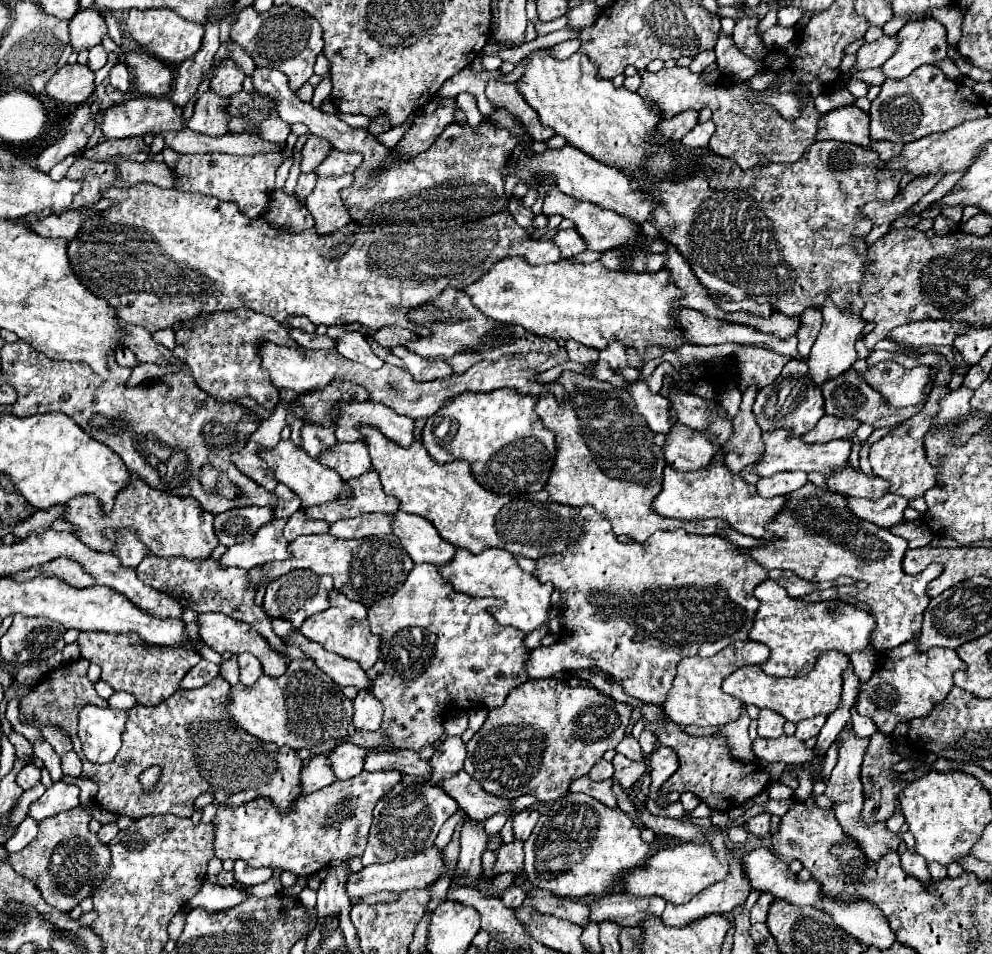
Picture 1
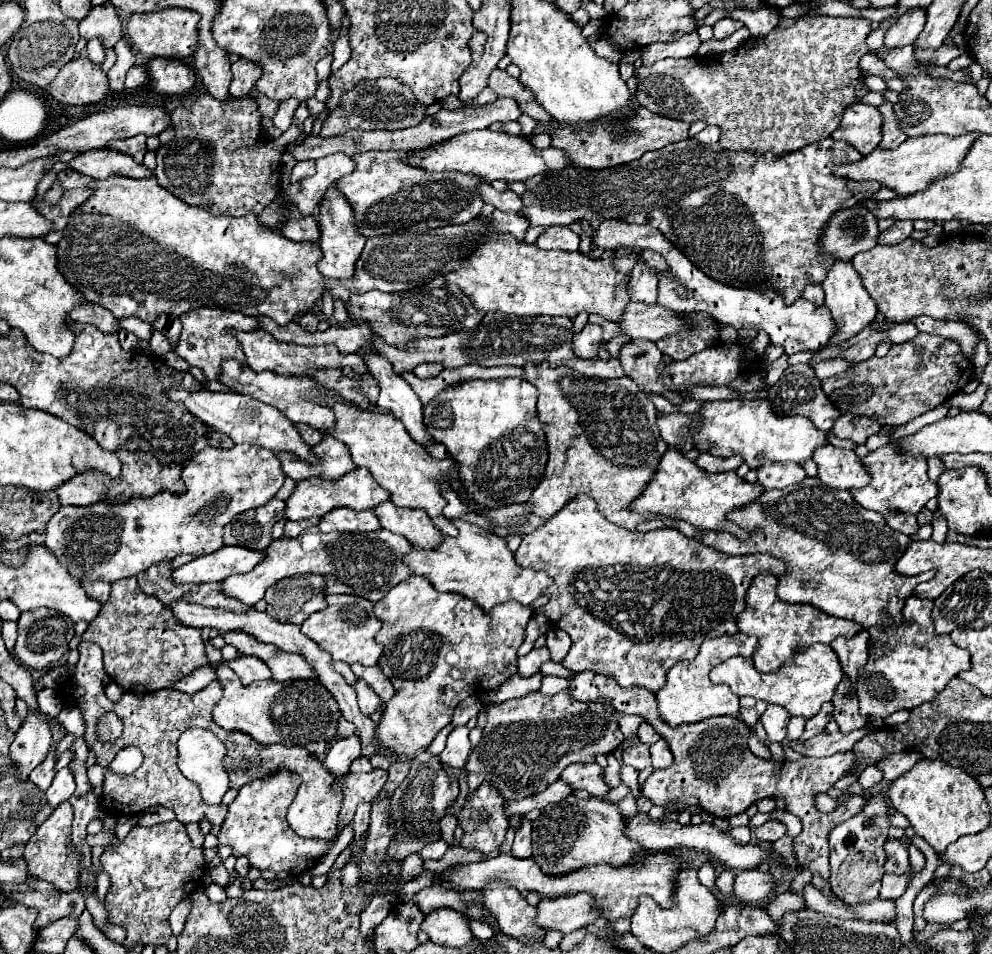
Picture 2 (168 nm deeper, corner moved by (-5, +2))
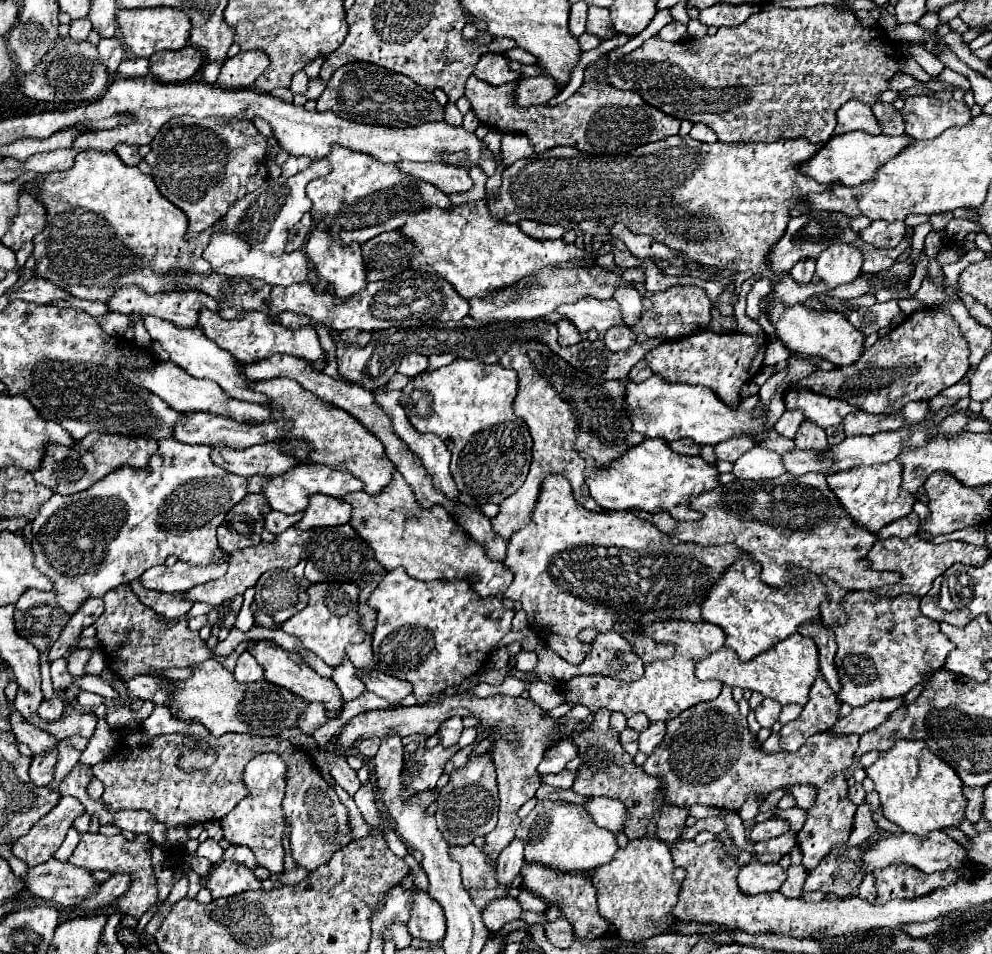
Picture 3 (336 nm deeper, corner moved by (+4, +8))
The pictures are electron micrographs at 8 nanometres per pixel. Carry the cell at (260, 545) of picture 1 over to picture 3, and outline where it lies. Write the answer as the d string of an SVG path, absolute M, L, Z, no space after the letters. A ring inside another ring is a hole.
M228 554L222 558L222 562L216 562L214 566L204 566L204 568L196 568L196 566L186 566L184 562L176 562L174 566L154 566L150 570L146 570L142 576L140 576L140 582L144 588L148 590L158 590L158 592L186 592L198 584L204 584L204 582L210 582L214 578L220 578L224 572L226 572L226 558Z

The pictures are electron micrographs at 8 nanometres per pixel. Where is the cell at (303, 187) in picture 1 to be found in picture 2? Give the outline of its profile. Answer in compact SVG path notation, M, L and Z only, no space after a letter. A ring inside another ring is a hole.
M309 160L297 162L295 168L291 170L291 184L297 184L297 182L301 182L303 178L309 178L309 176L313 176L313 174L315 174L315 162L309 162Z

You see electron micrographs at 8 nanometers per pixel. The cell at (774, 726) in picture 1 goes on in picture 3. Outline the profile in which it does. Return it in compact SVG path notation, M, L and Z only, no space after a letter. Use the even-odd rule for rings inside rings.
M764 698L762 704L754 712L756 712L756 720L760 722L760 726L772 728L772 724L778 720L780 710L782 710L782 704L778 704L778 702L770 700L770 698Z

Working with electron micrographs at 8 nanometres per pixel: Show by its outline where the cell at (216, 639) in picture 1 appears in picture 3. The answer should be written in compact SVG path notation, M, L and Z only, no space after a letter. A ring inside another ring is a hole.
M260 640L252 650L250 654L254 658L258 658L258 664L264 668L266 672L266 680L276 684L276 686L282 686L290 692L294 692L296 696L300 696L304 702L320 702L324 704L326 708L326 716L328 718L338 718L342 714L342 708L344 708L344 700L342 700L342 694L338 694L338 688L334 686L334 682L330 678L324 678L320 674L316 674L310 666L306 666L302 662L300 656L296 656L294 652L286 652L278 646L272 646L270 642L266 640Z

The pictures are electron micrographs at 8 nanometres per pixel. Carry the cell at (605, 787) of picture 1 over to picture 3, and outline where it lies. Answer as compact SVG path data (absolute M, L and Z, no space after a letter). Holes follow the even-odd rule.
M570 738L558 740L552 748L546 750L542 762L538 764L538 772L540 774L558 774L574 758L576 758L576 746L574 746L574 742Z

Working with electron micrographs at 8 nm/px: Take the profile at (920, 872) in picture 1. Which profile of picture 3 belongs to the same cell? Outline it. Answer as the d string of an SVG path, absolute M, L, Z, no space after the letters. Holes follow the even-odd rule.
M866 874L864 880L862 880L862 886L858 886L858 896L862 900L868 900L868 902L872 902L876 898L876 888L874 888L874 880L872 878L874 878L872 874Z

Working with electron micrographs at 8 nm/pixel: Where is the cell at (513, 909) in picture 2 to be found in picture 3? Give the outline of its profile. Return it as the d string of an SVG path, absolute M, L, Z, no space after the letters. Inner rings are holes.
M474 844L450 846L450 858L462 866L462 884L478 908L486 908L492 900L508 896L508 888L498 886L496 870Z

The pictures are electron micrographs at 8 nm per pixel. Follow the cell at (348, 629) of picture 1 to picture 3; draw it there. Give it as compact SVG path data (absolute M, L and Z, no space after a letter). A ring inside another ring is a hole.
M318 582L306 590L308 606L292 616L282 630L300 640L300 644L320 656L328 666L336 668L344 660L344 648L350 642L362 642L358 628L358 586L352 582Z

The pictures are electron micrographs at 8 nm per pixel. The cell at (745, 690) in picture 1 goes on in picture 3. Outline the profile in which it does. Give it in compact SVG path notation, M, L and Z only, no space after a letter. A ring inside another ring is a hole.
M792 634L790 638L778 642L776 646L772 646L770 650L758 654L756 658L748 660L748 662L740 662L738 656L734 654L734 650L730 648L722 648L718 652L708 654L706 658L696 662L696 676L700 680L720 680L722 684L728 686L740 686L740 688L748 688L754 692L760 692L762 696L768 696L776 702L784 704L806 704L808 698L808 690L814 684L814 678L818 674L818 648L814 646L814 642L810 642L808 638L800 636L800 634Z

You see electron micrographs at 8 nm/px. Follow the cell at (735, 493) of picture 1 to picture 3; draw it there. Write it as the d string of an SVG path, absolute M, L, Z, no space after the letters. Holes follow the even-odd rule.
M644 438L644 442L632 446L610 462L608 466L598 466L592 456L586 456L586 484L590 488L590 496L608 510L624 510L624 508L640 508L646 512L668 512L678 520L698 520L700 514L690 510L688 500L704 490L712 490L720 486L716 480L716 466L704 462L702 458L684 456L670 450L666 438Z

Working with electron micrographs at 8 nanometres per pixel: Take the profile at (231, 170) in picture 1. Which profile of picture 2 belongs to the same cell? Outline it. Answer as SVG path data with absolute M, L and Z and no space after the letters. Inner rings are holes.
M199 88L197 98L191 104L183 104L171 112L171 122L175 138L157 150L157 168L155 178L159 186L169 190L187 204L199 204L211 208L219 214L245 216L249 212L259 214L279 192L279 174L281 174L281 156L285 152L279 140L267 138L259 126L261 112L255 98L233 98L231 102L219 102Z

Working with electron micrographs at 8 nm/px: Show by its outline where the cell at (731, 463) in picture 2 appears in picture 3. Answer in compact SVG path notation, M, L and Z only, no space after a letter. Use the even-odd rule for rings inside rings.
M734 436L726 442L720 442L714 446L716 450L716 458L718 460L728 460L728 462L736 462L744 452L748 452L750 448L756 446L756 440L750 436Z

